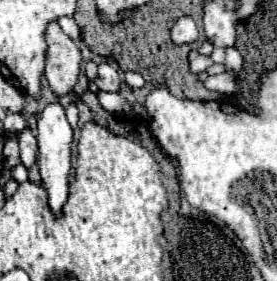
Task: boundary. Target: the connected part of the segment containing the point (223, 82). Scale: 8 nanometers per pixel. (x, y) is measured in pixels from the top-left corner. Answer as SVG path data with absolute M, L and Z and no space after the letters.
M220 73L220 75L208 77L204 81L204 85L210 91L218 91L218 93L224 93L224 95L230 95L230 93L236 91L236 81L234 81L234 75L230 75L230 73Z

